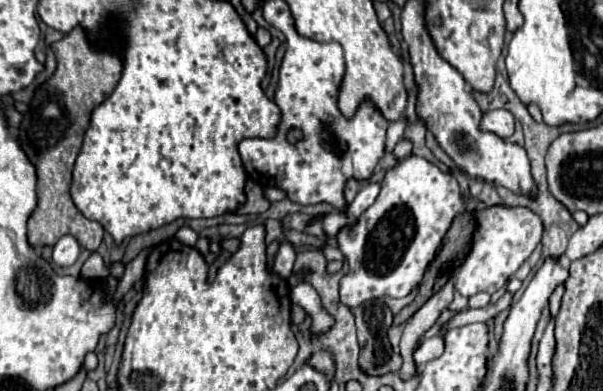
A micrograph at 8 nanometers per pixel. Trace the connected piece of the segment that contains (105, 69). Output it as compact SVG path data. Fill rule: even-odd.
M108 19L104 31L104 47L94 47L82 27L74 27L66 37L52 45L58 59L56 71L34 93L32 107L26 121L20 123L18 143L36 167L38 205L28 219L28 241L32 247L54 245L62 235L74 235L88 251L96 251L104 237L104 227L86 219L70 197L72 167L82 147L84 131L90 123L90 113L116 87L124 59L122 59L122 27L116 19Z

